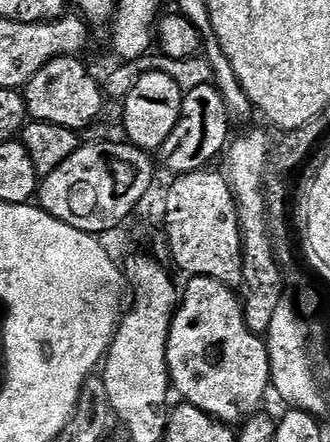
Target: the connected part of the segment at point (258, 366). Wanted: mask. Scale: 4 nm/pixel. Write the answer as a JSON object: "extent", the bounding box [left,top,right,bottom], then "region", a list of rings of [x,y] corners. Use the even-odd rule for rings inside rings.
{"extent":[167,275,270,425],"region":[[[195,275],[183,287],[167,341],[167,365],[172,386],[184,402],[226,425],[244,424],[262,410],[265,394],[270,394],[269,351],[266,340],[248,328],[245,308],[238,292],[228,283]]]}

